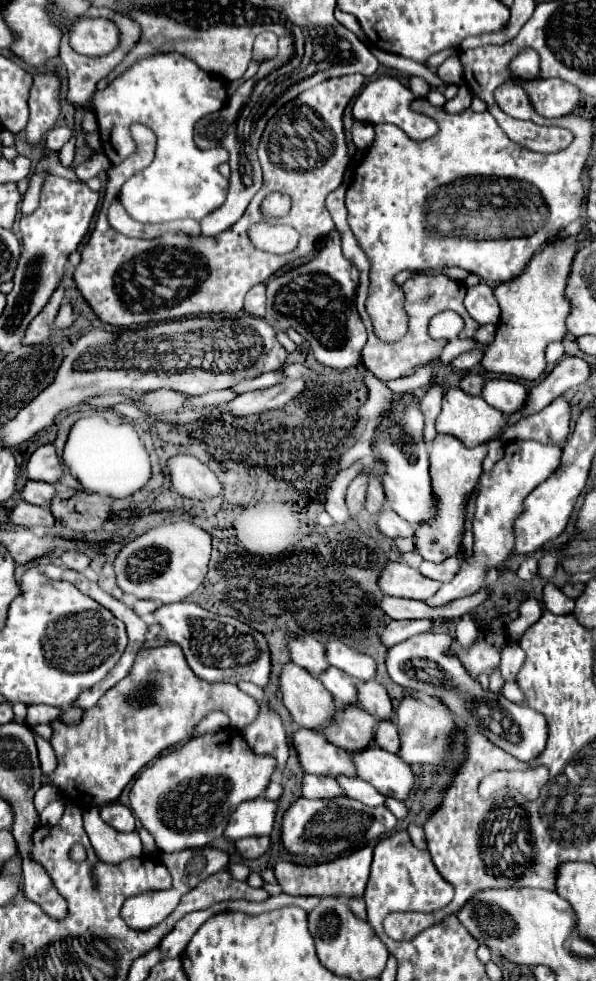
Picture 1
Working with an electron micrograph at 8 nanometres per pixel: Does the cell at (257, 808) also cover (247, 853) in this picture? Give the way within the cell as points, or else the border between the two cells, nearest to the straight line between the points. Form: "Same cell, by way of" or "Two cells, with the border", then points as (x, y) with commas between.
Two cells, with the border (234, 843), (237, 840), (240, 840), (241, 838), (255, 837), (256, 835), (270, 836)

